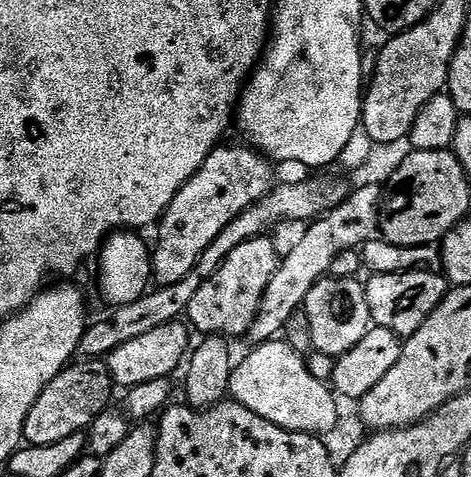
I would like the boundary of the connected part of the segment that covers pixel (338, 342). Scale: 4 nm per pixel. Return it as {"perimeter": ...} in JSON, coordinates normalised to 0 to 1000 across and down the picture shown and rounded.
{"perimeter":[[[688,579],[654,610],[645,658],[648,688],[662,702],[665,738],[684,738],[705,751],[728,748],[790,686],[775,595],[760,581]]]}

